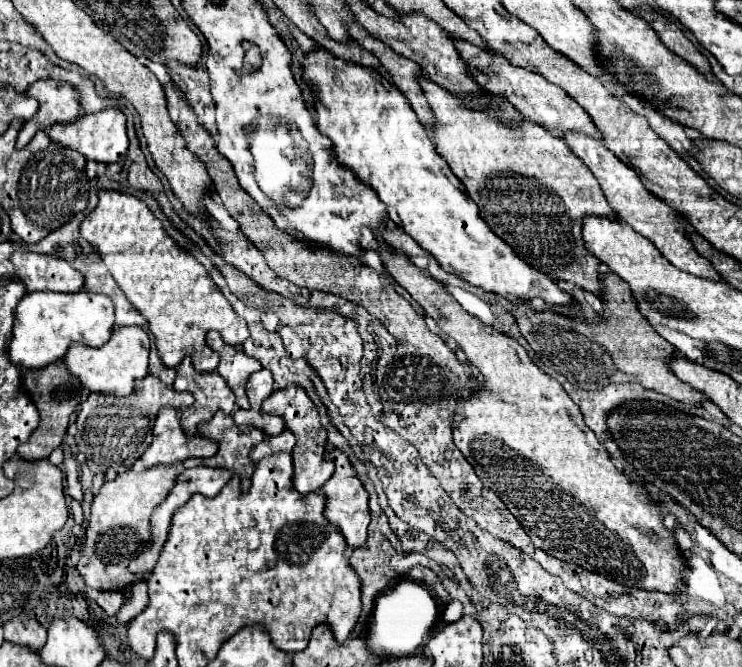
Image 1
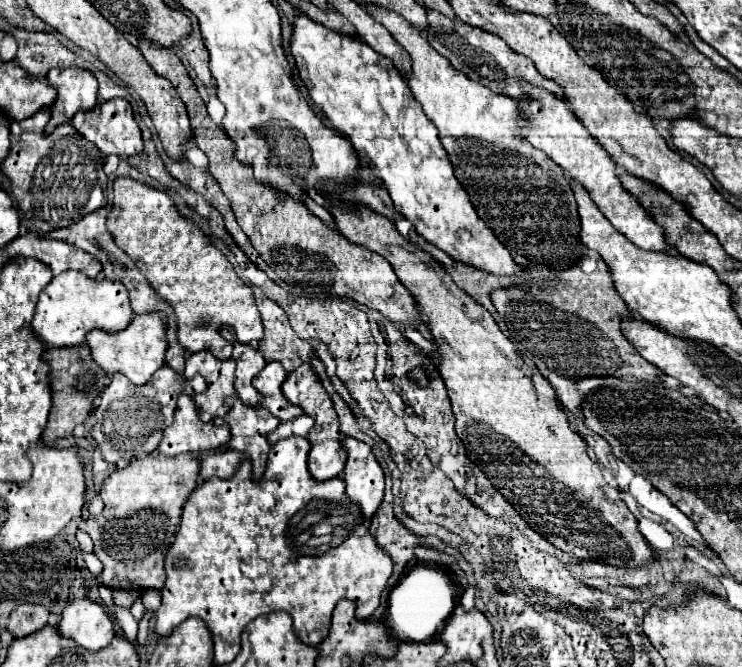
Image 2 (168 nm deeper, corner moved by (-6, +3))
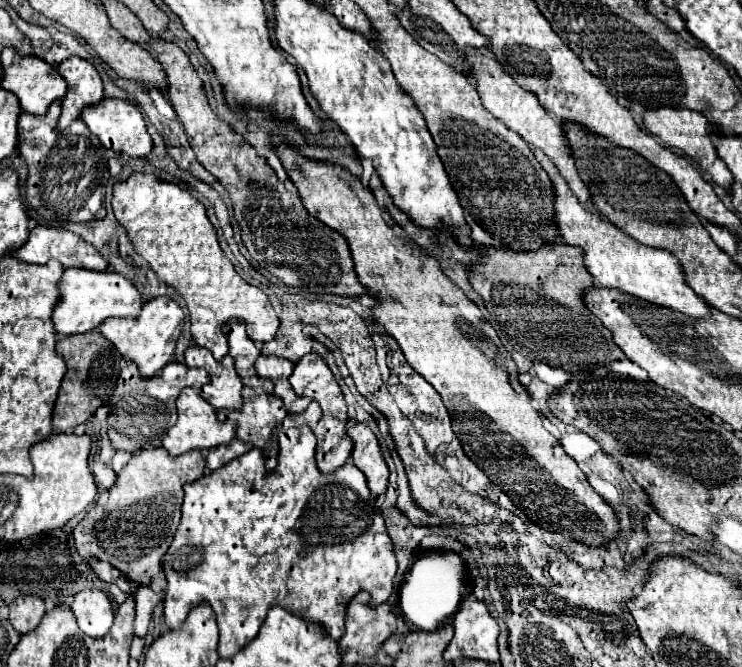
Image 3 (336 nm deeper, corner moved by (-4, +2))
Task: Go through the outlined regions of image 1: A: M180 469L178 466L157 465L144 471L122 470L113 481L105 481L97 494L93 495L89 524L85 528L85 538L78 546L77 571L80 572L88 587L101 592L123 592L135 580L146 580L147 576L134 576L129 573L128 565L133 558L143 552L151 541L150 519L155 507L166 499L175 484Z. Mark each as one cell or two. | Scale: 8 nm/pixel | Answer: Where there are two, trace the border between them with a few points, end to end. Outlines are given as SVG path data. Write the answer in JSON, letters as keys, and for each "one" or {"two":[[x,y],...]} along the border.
{"A":"one"}

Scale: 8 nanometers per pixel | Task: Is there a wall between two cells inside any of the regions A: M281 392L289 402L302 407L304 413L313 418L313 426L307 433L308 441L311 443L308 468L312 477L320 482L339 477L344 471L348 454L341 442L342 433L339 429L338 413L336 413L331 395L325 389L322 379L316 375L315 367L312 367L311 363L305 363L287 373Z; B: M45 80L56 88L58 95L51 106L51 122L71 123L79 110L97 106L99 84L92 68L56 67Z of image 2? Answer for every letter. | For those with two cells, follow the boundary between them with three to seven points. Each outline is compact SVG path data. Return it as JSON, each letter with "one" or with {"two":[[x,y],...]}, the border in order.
{"A":"one","B":"one"}

